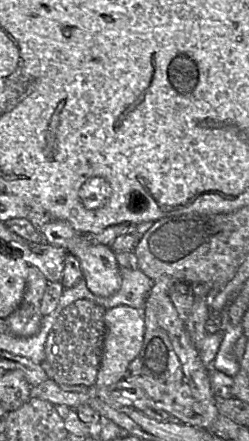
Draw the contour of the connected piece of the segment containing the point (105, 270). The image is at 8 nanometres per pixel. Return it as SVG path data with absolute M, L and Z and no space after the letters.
M50 219L40 228L40 232L44 235L47 244L63 247L79 259L87 288L93 294L109 297L120 289L122 284L120 266L109 245L93 243L90 235L75 231L65 220Z

